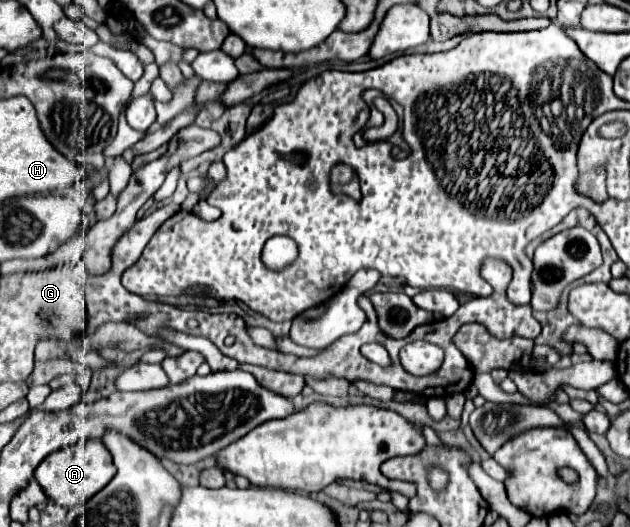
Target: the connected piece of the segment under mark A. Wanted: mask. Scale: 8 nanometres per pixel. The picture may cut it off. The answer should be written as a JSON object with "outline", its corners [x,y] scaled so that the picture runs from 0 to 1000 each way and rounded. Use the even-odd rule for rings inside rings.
{"outline":[[[138,835],[135,843],[116,843],[100,854],[90,854],[87,861],[75,865],[62,888],[56,892],[56,911],[68,926],[78,949],[84,949],[90,960],[116,964],[122,956],[138,953],[144,941],[151,941],[160,926],[167,926],[176,907],[183,903],[183,884],[176,873],[173,854],[163,846],[160,835]]]}

